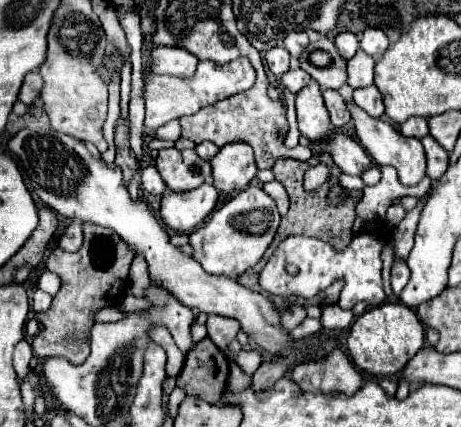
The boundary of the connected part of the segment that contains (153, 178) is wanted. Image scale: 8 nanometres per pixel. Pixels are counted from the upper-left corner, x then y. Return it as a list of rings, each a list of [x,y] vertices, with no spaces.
[[[156,167],[142,169],[142,187],[144,187],[144,191],[148,191],[152,195],[162,195],[166,191],[166,183],[162,181]]]

